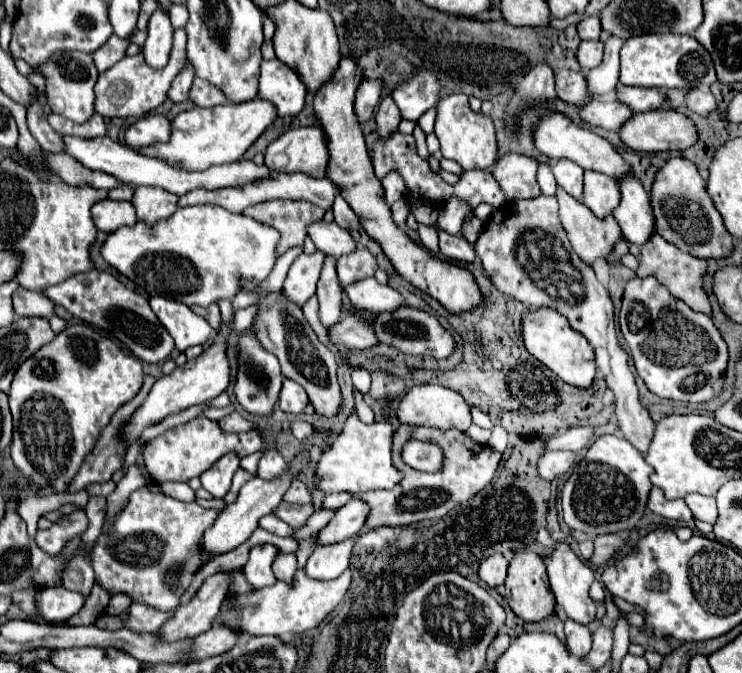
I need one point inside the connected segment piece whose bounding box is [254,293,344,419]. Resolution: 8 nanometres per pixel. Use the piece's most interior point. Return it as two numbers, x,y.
282,330

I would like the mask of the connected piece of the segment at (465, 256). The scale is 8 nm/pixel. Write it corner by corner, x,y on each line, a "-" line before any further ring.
440,233
440,255
444,255
446,259
466,263
472,263
476,259
472,245
464,237
454,237
448,233

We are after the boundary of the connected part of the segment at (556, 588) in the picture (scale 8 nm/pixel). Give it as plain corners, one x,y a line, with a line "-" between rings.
558,541
558,547
554,549
554,553
552,553
550,561
548,561
548,579
550,579
550,589
552,589
554,597
556,597
556,603
560,605
560,609
564,609
568,619
572,619
572,621
576,621
580,625
590,625
596,619
596,605
588,595
588,589
590,589
590,585
594,581
594,573
562,541

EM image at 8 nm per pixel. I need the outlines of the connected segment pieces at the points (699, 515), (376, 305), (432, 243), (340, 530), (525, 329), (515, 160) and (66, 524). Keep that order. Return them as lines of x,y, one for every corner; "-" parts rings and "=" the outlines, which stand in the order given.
688,495
684,499
690,507
690,511
694,513
694,519
706,521
706,523
716,523
718,517
718,509
716,509
716,499
714,497
704,497
704,495
=
374,277
364,279
356,285
350,285
344,291
356,309
368,311
372,315
394,313
396,309
408,305
404,295
400,295
396,289
392,289
388,285
380,285
=
420,225
418,227
418,235
420,235
420,241
422,245
432,253
432,255
438,255
438,233
434,227
426,227
426,225
=
352,499
348,505
340,507
332,517
332,521
318,533
318,545
344,541
358,535
366,525
368,513
370,513
370,507
366,501
=
538,307
530,309
522,315
522,341
524,347
532,357
536,357
542,365
546,365
550,371
562,377
562,381
576,385
576,387
590,387
596,375
596,363
594,363
594,351
588,345
586,337
578,331
574,331
568,323
568,319
550,307
=
506,153
498,159
492,169
496,181
504,193
508,193
508,201
516,199
532,199
540,195
540,187
536,183
536,169
538,163
532,157
520,153
=
76,507
72,513
62,515
56,523
52,523
50,529
38,531
36,533
36,543
44,553
56,557
56,555
62,553
62,549
70,541
78,539
86,529
88,529
86,509
84,507

